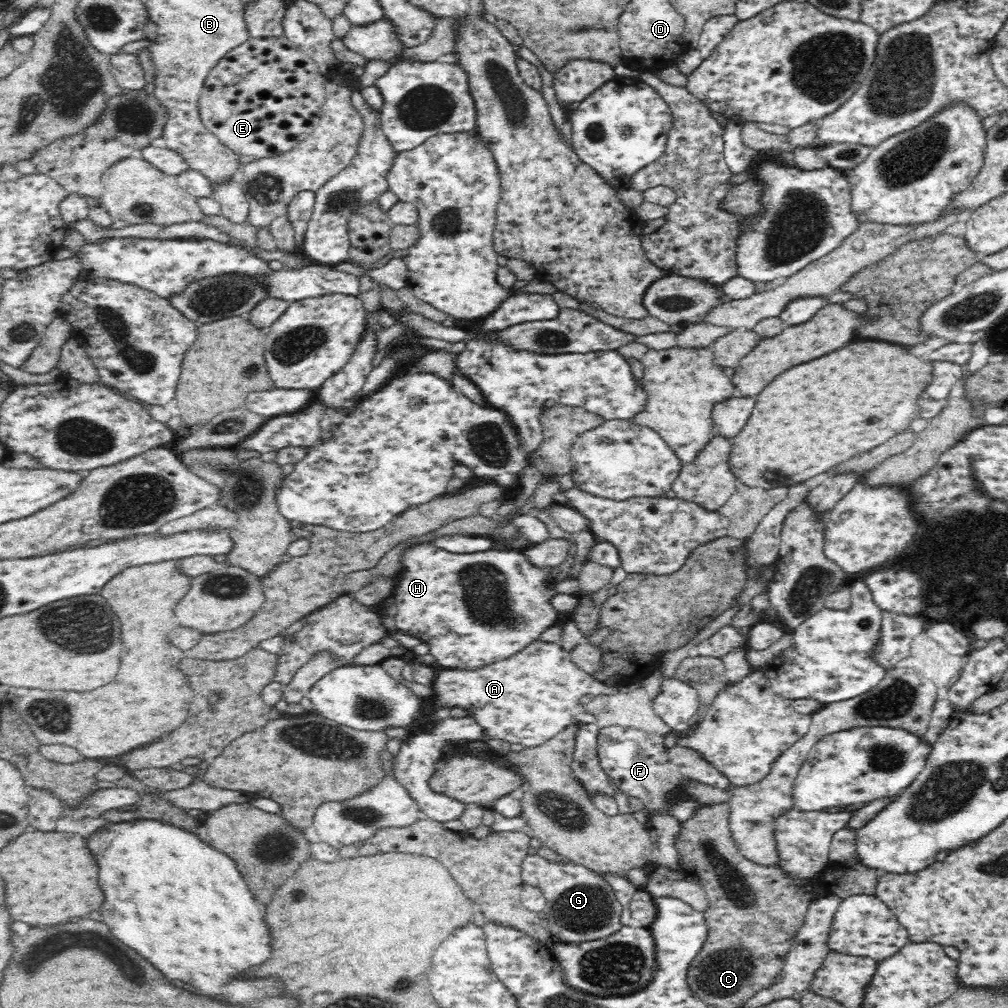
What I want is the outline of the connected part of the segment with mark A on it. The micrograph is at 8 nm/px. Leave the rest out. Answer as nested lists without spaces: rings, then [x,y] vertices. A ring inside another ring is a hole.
[[[534,640],[510,658],[497,660],[476,670],[437,667],[436,678],[431,686],[431,700],[436,710],[450,711],[453,708],[466,710],[467,716],[472,717],[478,726],[482,727],[482,736],[478,740],[487,742],[490,739],[498,739],[511,744],[522,744],[525,748],[540,746],[574,724],[572,708],[583,701],[584,696],[610,695],[618,692],[617,686],[608,687],[578,667],[571,654],[562,649],[560,644],[541,640]]]

